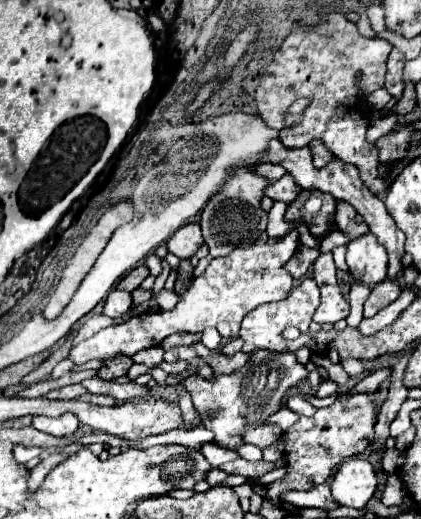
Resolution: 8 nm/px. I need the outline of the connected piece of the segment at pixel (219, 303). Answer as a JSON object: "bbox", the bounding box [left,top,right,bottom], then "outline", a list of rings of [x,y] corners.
{"bbox":[68,232,300,366],"outline":[[[288,232],[286,236],[280,238],[270,238],[268,234],[262,234],[248,248],[236,248],[228,256],[214,258],[208,264],[206,272],[192,280],[190,288],[178,300],[174,310],[140,314],[124,324],[104,328],[98,334],[90,336],[88,340],[72,346],[68,358],[72,360],[72,364],[80,366],[94,358],[110,360],[114,356],[134,356],[144,348],[158,346],[166,336],[174,332],[202,332],[206,326],[216,328],[224,338],[238,336],[240,322],[248,312],[252,312],[260,304],[276,302],[288,296],[294,278],[290,276],[290,272],[286,272],[284,266],[294,256],[298,240],[300,240],[298,232]]]}

